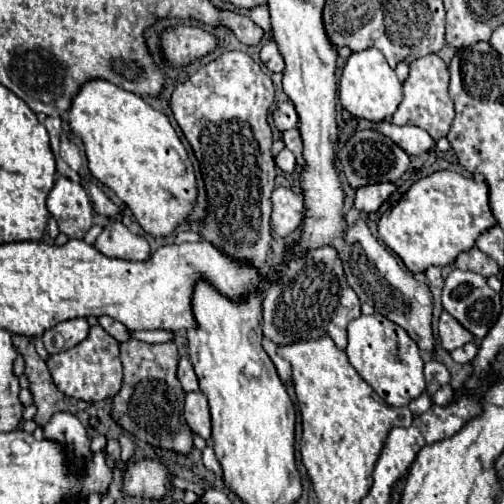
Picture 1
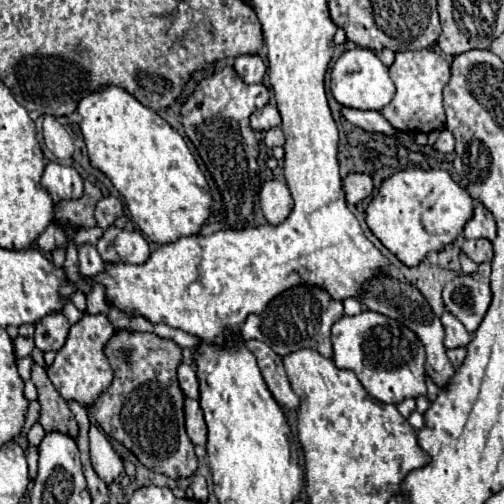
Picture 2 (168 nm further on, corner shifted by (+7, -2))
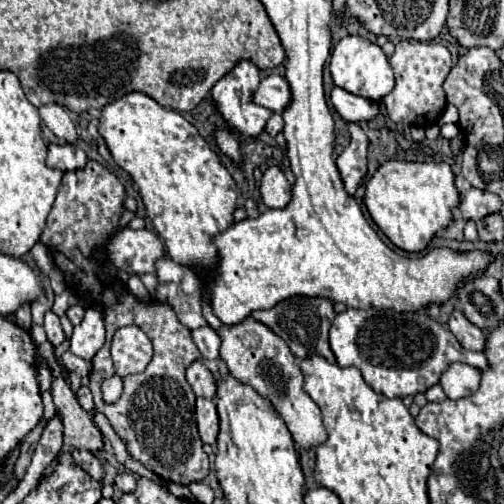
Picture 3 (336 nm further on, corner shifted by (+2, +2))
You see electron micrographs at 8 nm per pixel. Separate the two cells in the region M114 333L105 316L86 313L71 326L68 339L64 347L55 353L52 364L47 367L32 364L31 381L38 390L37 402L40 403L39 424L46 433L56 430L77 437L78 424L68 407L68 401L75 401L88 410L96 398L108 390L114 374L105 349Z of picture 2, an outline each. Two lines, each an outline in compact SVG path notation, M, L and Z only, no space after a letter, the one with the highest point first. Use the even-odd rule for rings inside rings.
M86 313L71 326L64 347L55 353L53 363L45 367L48 378L60 397L75 401L88 410L96 398L108 390L114 374L105 349L114 333L114 328L103 315Z
M32 364L31 381L38 390L37 402L40 403L39 424L45 432L64 432L72 437L78 435L78 424L68 407L68 401L60 397L50 382L45 367Z

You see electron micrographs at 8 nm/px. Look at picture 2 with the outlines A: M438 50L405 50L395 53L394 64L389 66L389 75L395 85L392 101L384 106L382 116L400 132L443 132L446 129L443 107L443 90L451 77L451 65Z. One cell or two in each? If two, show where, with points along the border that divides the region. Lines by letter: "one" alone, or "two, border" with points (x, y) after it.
A: one

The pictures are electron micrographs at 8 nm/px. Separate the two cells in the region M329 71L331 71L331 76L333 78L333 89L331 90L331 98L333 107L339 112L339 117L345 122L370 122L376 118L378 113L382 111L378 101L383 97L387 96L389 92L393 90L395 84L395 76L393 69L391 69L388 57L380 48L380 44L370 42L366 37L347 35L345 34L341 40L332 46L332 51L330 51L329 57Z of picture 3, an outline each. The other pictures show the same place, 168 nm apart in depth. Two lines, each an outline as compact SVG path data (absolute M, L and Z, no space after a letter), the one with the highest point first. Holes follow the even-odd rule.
M345 34L335 46L332 46L329 59L329 71L331 71L333 83L351 94L378 102L393 90L394 72L379 42L370 42L363 36Z
M333 86L330 101L339 117L345 122L370 122L382 111L378 102L351 94L339 86Z

